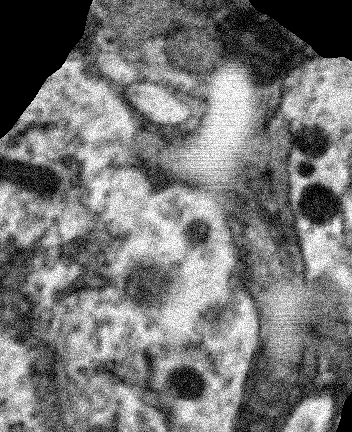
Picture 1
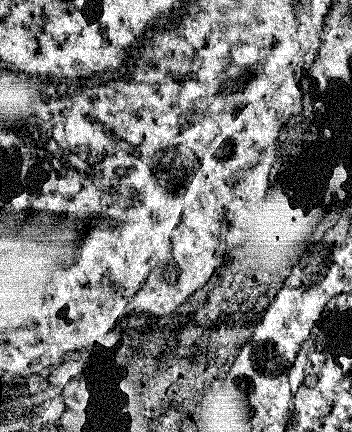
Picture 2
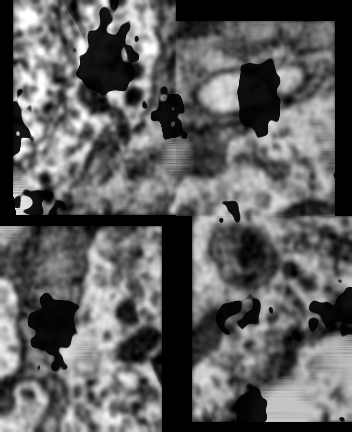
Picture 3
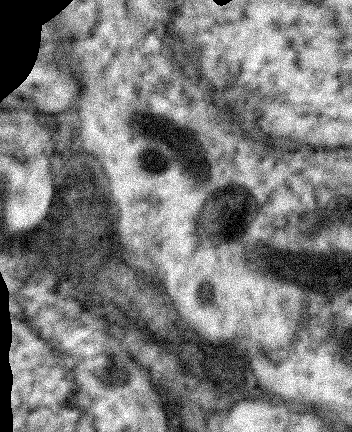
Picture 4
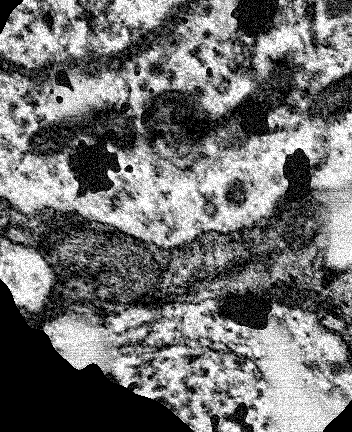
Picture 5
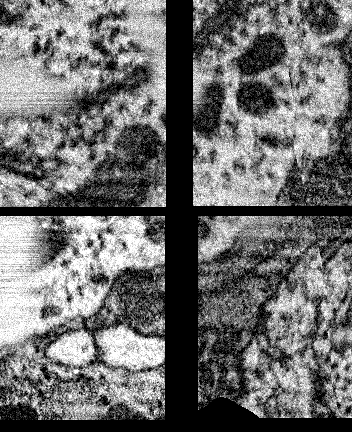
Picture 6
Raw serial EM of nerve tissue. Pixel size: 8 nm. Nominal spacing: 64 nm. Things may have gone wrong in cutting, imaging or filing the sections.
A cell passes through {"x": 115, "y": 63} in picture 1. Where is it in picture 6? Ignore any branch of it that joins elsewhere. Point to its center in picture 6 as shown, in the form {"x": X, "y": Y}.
{"x": 77, "y": 349}

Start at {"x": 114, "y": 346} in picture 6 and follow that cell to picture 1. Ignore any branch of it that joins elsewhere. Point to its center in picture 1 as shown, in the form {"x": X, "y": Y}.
{"x": 151, "y": 99}

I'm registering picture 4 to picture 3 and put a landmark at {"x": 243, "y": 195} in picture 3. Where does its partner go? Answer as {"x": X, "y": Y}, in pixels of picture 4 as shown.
{"x": 263, "y": 309}

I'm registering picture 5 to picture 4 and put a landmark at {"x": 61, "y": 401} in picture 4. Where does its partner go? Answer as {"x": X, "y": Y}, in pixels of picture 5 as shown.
{"x": 235, "y": 364}

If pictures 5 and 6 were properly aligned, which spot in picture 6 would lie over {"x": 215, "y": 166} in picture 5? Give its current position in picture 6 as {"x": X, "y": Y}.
{"x": 151, "y": 199}

